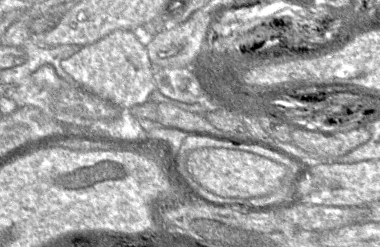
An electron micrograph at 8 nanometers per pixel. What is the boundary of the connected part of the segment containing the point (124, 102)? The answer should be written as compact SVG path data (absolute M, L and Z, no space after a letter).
M115 30L92 44L81 46L72 56L62 60L60 66L82 89L113 103L120 109L130 109L145 103L156 89L153 64L146 50L145 37L140 32Z

